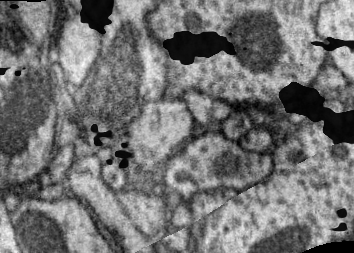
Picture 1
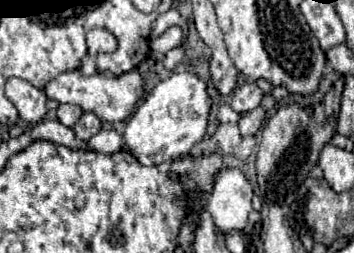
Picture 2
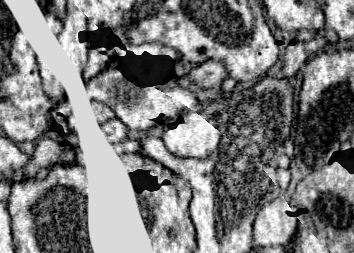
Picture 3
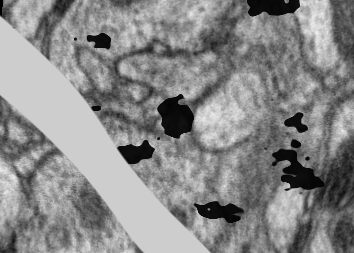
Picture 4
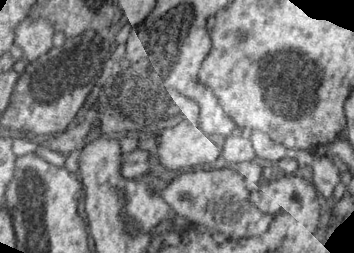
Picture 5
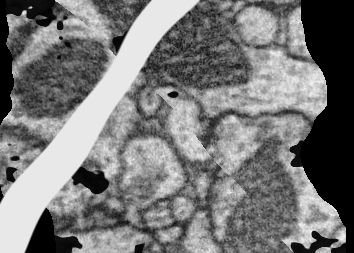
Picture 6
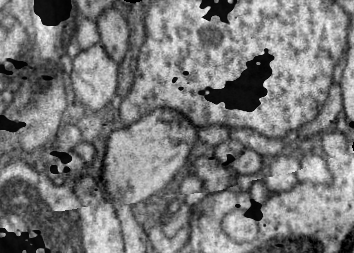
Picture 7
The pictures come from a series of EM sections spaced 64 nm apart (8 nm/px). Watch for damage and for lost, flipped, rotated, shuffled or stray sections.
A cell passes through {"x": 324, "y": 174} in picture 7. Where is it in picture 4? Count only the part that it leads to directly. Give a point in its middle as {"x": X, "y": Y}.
{"x": 102, "y": 77}

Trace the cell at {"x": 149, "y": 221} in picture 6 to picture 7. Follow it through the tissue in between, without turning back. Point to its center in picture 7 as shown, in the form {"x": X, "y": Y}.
{"x": 249, "y": 162}

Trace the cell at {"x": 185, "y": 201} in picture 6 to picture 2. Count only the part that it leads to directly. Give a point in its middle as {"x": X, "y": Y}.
{"x": 89, "y": 125}

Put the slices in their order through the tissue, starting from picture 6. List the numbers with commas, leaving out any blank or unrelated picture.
6, 3, 5, 1, 4, 2, 7

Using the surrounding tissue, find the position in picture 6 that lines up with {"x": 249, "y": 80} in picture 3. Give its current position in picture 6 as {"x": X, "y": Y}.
{"x": 111, "y": 20}

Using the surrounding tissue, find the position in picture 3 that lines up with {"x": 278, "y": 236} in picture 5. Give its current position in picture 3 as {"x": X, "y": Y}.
{"x": 56, "y": 91}

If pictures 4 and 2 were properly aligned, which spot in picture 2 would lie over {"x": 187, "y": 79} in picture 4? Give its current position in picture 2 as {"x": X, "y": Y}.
{"x": 115, "y": 99}

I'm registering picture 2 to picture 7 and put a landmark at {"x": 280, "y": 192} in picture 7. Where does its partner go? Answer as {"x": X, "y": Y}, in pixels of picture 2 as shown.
{"x": 64, "y": 75}

